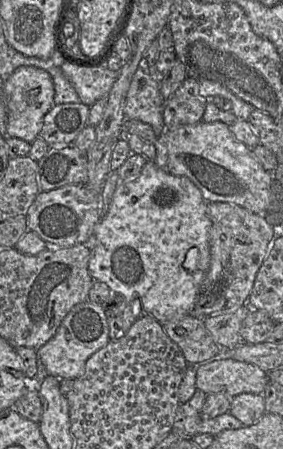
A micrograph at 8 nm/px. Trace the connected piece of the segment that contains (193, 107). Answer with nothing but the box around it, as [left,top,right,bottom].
[163,77,206,129]

